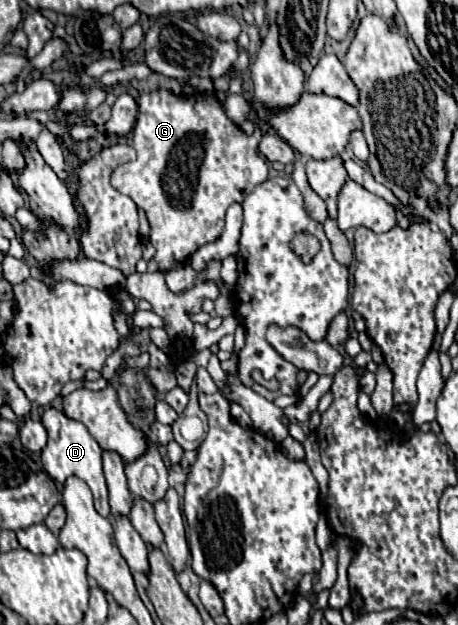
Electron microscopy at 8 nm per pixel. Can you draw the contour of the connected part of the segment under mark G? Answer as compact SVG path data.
M159 89L159 91L153 91L153 93L141 93L141 101L139 103L139 115L137 115L137 123L133 127L133 147L137 151L137 159L131 161L131 163L123 163L119 165L113 175L111 175L111 185L123 193L123 195L129 195L137 207L141 207L145 213L147 213L147 219L149 219L149 225L151 225L151 245L157 249L155 253L155 261L159 263L159 271L169 271L177 265L181 265L189 255L193 255L199 247L203 247L205 243L213 243L219 239L219 235L223 233L223 227L225 227L225 211L229 209L229 205L233 203L241 203L245 199L245 195L249 195L249 191L253 191L257 185L261 185L265 179L267 179L267 163L265 159L259 155L257 151L257 145L259 145L259 139L261 139L261 129L255 127L255 133L253 135L245 135L235 123L231 123L223 111L223 105L219 103L219 99L213 95L213 93L195 93L191 97L177 97L175 93L171 91L165 91L165 89Z

